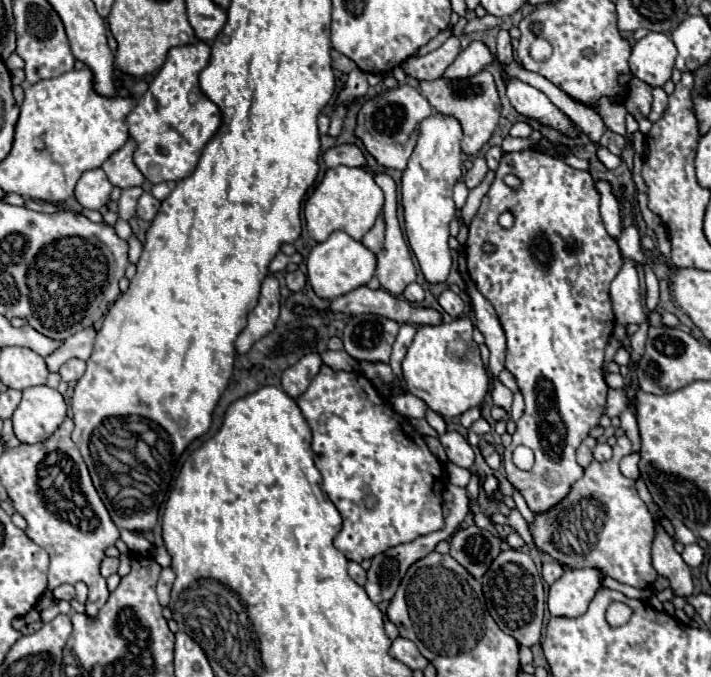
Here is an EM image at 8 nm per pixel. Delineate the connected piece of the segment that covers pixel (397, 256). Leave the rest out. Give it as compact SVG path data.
M375 175L375 181L383 189L383 193L385 193L383 213L385 213L385 225L387 225L383 249L377 253L377 271L375 271L375 277L379 279L381 287L387 293L399 297L405 291L405 287L417 279L417 271L415 271L415 265L413 265L413 259L411 259L409 245L405 243L405 237L403 237L399 221L397 221L397 187L395 187L395 181L389 175Z

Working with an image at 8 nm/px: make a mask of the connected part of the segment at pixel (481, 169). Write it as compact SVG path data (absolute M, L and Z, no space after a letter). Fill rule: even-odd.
M477 157L477 159L473 161L473 167L471 167L471 169L467 171L467 175L465 175L465 185L467 185L469 189L477 187L477 185L483 181L485 173L487 173L487 163L485 163L483 157Z

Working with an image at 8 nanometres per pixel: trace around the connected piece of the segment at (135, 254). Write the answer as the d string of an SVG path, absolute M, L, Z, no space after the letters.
M131 235L127 241L129 241L129 261L131 263L137 263L139 261L139 255L143 251L143 245L141 245L141 241L135 235Z

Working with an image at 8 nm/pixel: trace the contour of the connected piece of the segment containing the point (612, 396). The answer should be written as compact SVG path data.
M609 389L604 414L613 418L620 416L629 407L629 397L625 397L625 389Z

